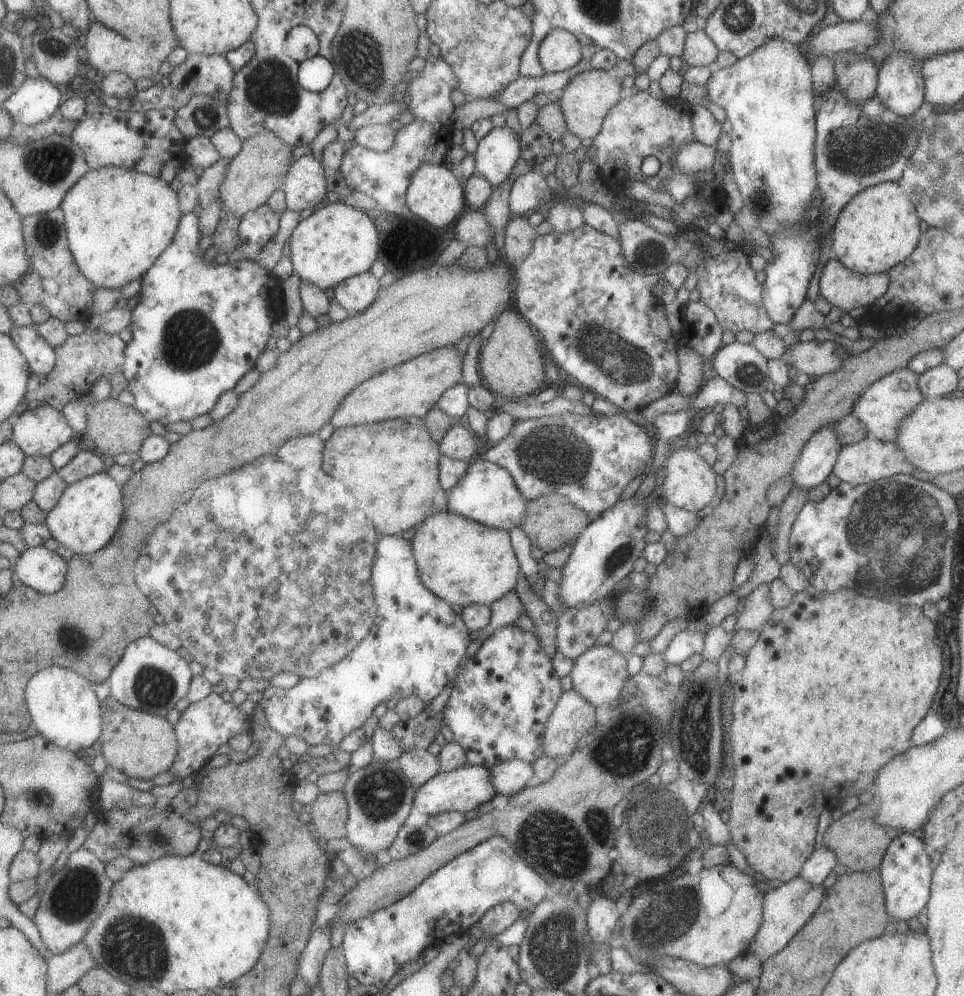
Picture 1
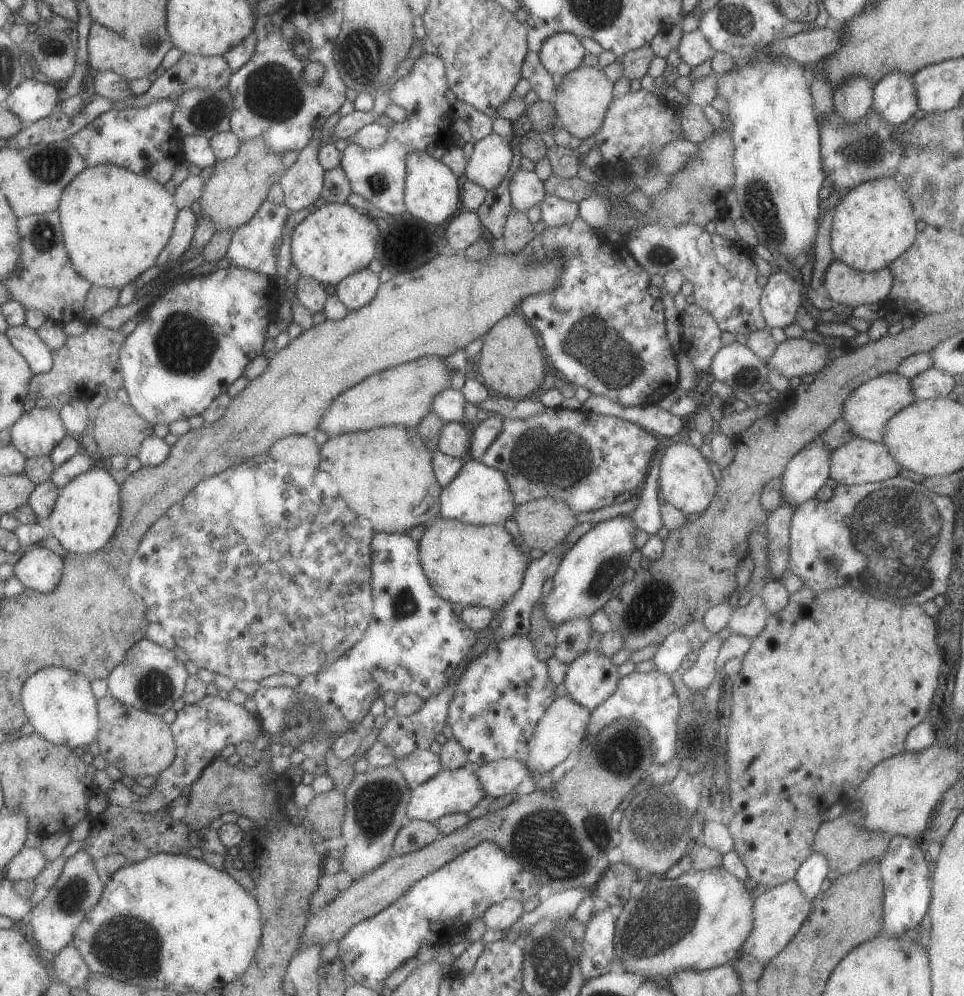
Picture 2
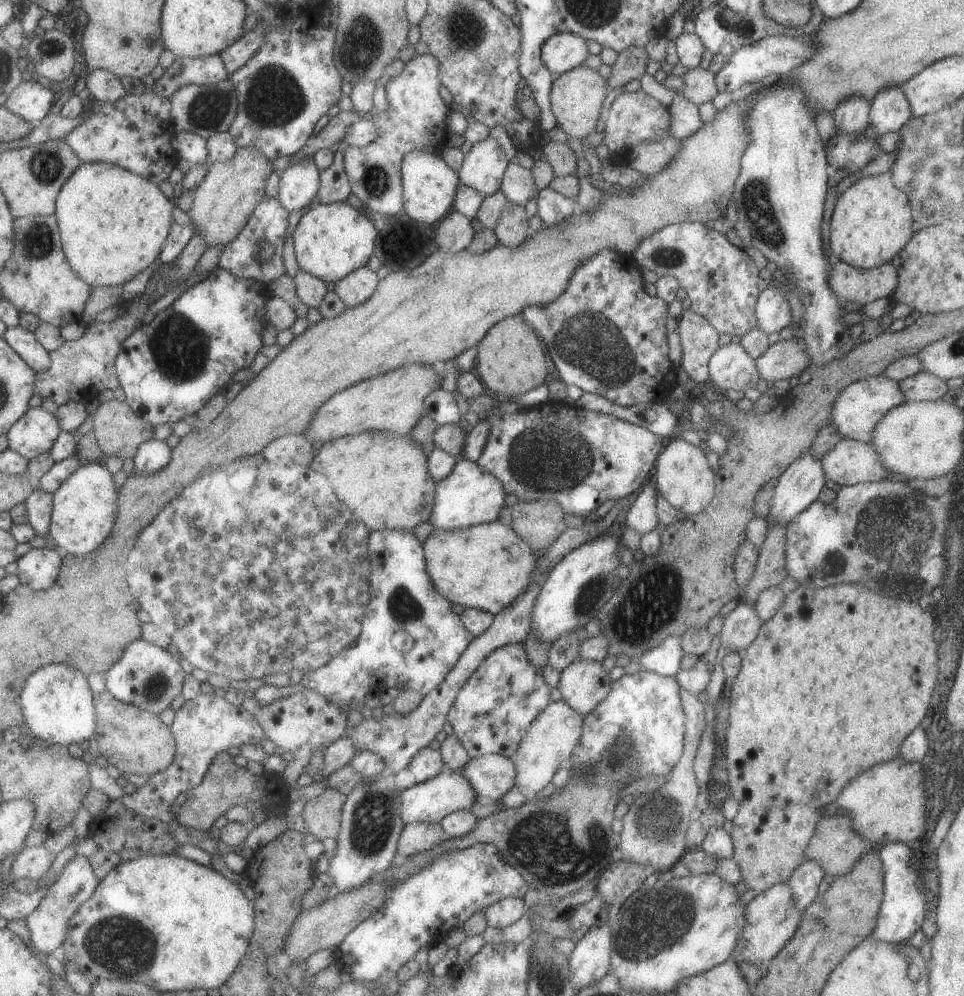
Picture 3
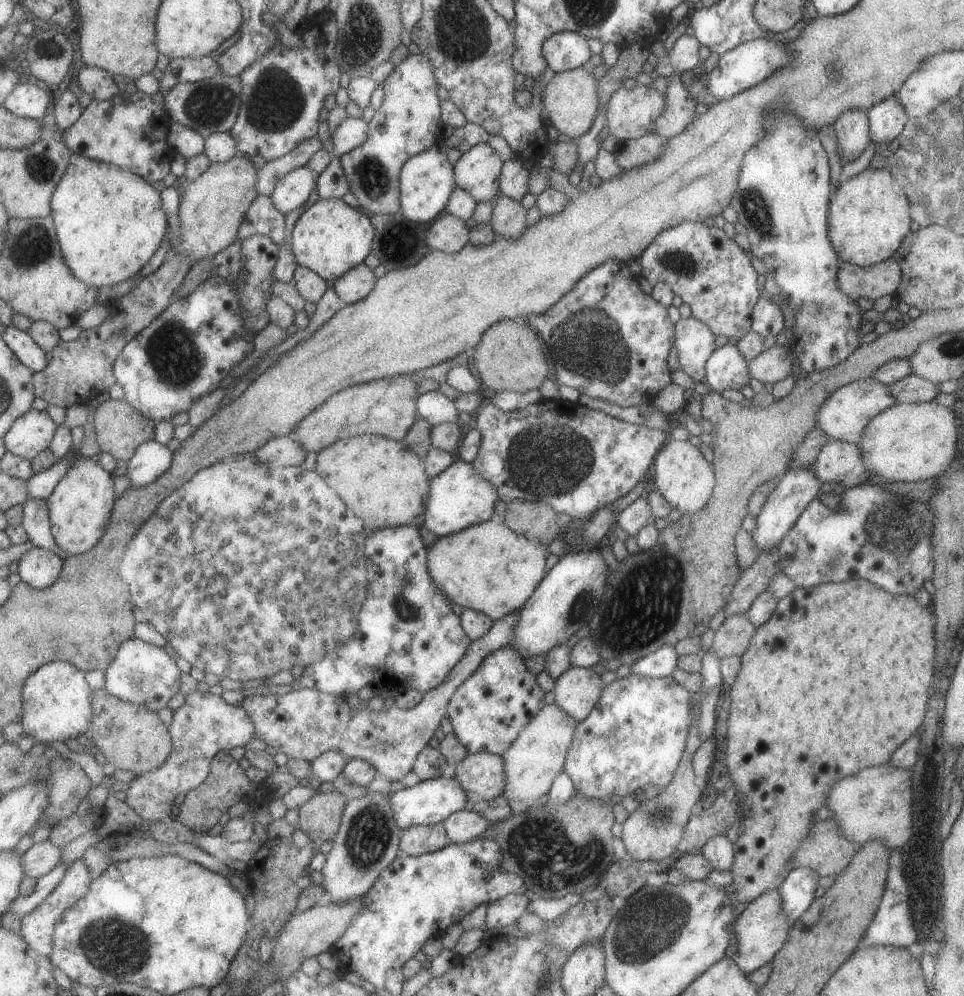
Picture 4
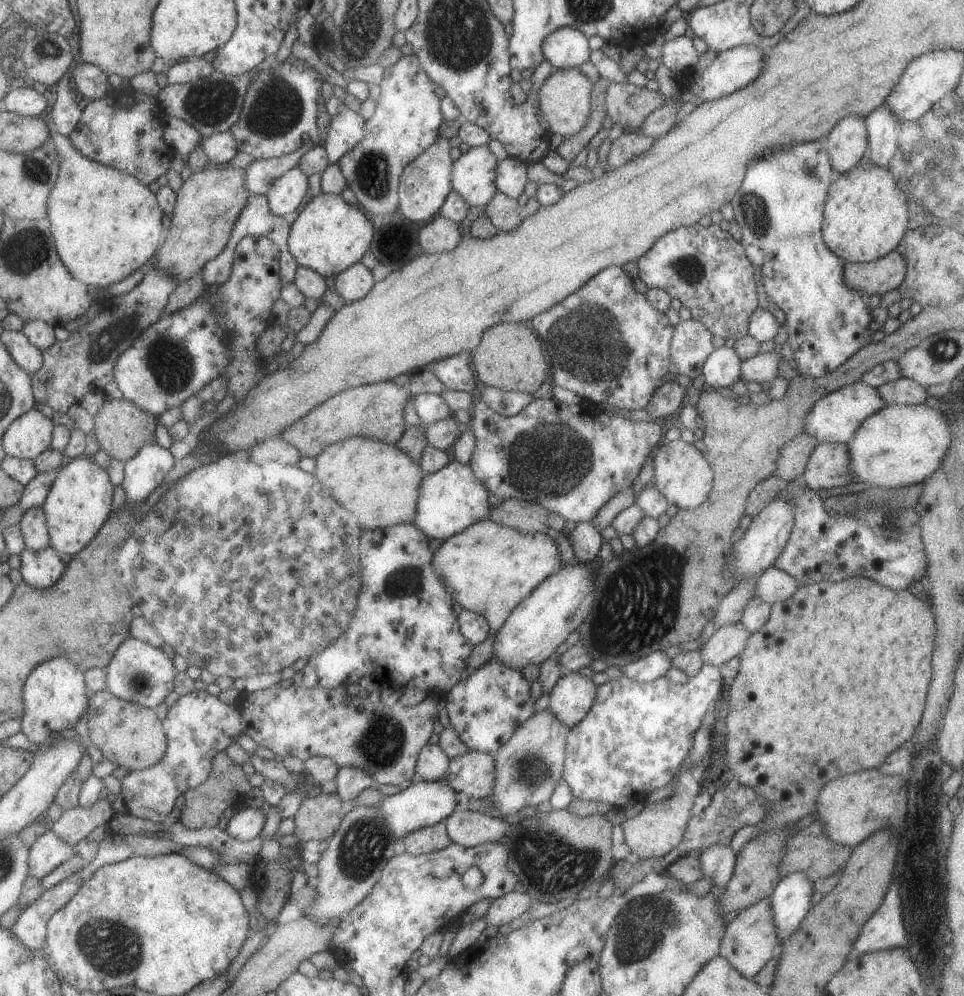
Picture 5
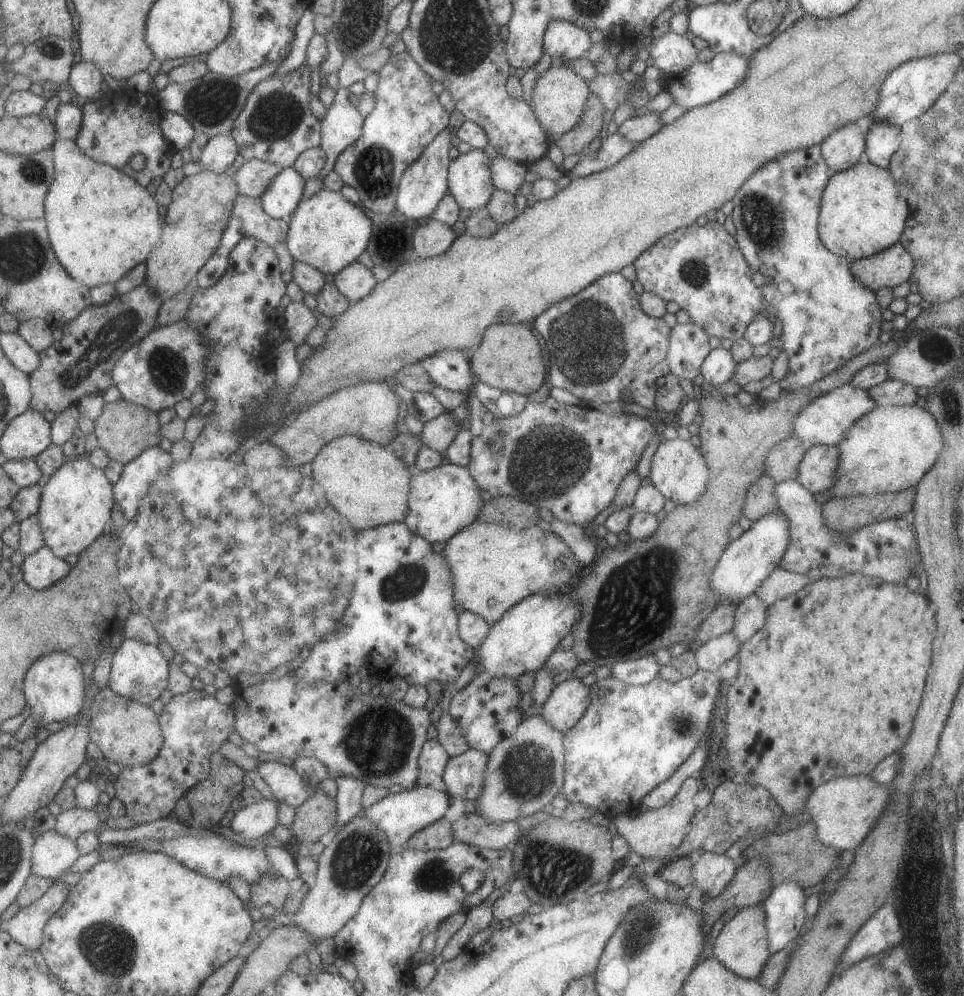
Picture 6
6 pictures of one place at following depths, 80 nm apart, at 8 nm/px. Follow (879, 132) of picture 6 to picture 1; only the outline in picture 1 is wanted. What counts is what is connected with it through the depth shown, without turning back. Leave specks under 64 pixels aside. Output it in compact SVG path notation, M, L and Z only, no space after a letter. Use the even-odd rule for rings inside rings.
M893 52L878 68L874 95L897 116L912 116L923 104L922 62Z

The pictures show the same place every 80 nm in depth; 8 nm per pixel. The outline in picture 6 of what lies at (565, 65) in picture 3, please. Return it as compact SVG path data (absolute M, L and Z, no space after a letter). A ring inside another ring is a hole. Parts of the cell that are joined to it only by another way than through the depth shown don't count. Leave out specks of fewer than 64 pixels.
M551 19L547 22L542 36L543 50L554 64L585 57L588 48L592 45L588 33L570 22Z

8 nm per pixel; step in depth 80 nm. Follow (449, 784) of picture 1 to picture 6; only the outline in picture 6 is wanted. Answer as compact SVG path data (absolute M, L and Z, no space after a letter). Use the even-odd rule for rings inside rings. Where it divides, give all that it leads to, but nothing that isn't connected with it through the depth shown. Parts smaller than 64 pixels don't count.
M414 786L399 793L391 793L383 800L365 809L365 816L370 818L380 829L389 836L392 847L405 844L419 831L443 818L449 808L449 794L437 791L429 786Z

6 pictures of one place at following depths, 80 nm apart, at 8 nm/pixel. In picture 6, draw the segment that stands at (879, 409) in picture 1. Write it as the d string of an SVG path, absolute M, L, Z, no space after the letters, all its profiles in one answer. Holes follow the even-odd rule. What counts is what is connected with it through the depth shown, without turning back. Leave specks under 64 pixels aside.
M847 383L819 395L806 404L794 418L792 436L799 439L806 449L811 445L838 445L851 424L875 407L875 401L865 389Z

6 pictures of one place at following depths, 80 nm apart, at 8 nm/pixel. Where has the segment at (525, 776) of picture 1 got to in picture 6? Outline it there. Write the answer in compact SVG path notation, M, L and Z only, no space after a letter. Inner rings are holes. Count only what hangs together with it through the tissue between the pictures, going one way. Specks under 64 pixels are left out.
M467 749L460 755L448 757L442 780L449 796L475 801L482 793L488 756L475 749Z

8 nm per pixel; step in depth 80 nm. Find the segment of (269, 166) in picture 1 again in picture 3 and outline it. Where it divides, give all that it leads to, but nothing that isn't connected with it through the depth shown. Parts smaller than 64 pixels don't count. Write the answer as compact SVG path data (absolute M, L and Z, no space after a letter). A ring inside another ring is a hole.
M239 147L234 158L225 162L211 162L209 173L195 190L193 203L187 210L193 218L195 234L205 238L207 248L217 244L227 246L239 238L263 198L267 197L267 178L273 170L273 162L259 152L259 148Z

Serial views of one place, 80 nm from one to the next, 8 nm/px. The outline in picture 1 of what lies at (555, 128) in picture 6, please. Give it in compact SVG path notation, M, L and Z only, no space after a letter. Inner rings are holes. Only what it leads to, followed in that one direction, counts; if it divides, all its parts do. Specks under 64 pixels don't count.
M598 69L575 74L565 84L565 87L562 89L563 94L561 94L557 102L567 131L581 139L583 143L593 140L599 134L609 108L625 94L620 89L620 82L619 79L611 77L607 71Z

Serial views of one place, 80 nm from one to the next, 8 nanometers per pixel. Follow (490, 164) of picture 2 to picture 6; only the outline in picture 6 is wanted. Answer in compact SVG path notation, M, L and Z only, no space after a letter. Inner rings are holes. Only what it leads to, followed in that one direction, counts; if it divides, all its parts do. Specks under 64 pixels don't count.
M482 149L459 153L450 164L450 194L460 208L471 211L490 202L495 188L491 180L491 160Z

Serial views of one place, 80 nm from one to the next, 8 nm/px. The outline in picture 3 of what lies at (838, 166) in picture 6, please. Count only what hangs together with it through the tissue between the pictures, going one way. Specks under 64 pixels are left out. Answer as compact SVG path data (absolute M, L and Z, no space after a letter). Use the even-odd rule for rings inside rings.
M849 96L847 100L841 100L832 112L836 130L857 138L870 125L869 106L870 102L859 96Z

